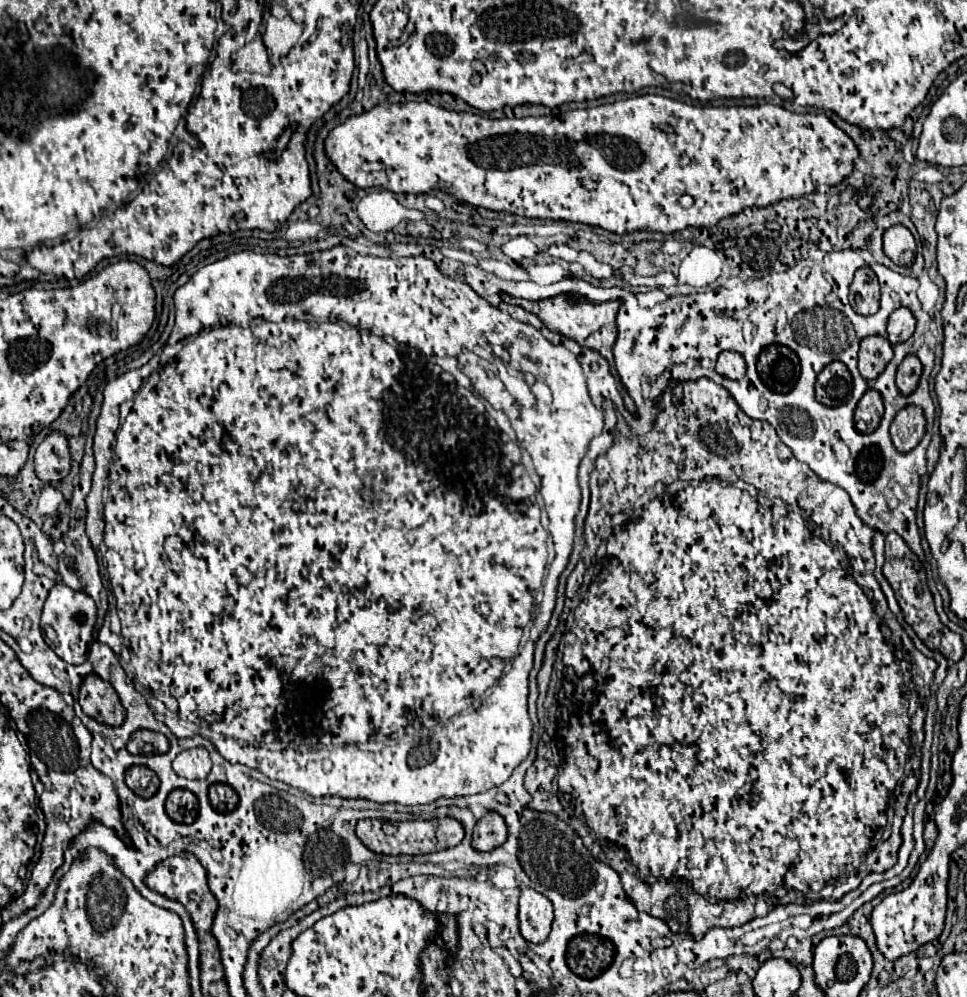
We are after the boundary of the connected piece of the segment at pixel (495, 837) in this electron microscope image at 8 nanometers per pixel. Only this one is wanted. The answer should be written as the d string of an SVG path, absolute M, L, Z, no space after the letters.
M489 811L485 817L481 817L473 829L473 847L477 851L491 851L503 845L505 839L507 839L507 823L495 811Z

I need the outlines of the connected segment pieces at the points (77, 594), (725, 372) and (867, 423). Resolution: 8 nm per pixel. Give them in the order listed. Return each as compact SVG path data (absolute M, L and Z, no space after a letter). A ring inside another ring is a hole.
M57 583L43 605L43 617L41 617L41 629L45 633L45 641L47 645L67 663L71 665L79 665L87 659L87 651L89 645L93 641L93 625L97 623L97 607L95 601L83 593L83 591L73 591L71 587L67 587L65 583ZM47 623L53 627L55 631L55 639L51 641L47 637Z
M723 351L715 363L715 371L729 379L741 379L745 375L745 359L737 351Z
M869 389L857 403L855 409L855 425L861 433L871 433L883 417L883 401L879 391Z

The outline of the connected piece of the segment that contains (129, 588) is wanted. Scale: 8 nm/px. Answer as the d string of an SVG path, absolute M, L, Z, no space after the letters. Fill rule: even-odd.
M339 245L339 247L333 247L333 249L327 249L327 251L315 251L315 253L307 253L307 255L293 255L293 257L279 257L279 255L259 255L259 253L253 253L253 251L241 251L241 253L233 253L233 255L227 255L227 257L223 257L223 259L219 259L219 261L215 261L215 263L211 263L211 265L205 265L205 267L201 267L201 269L199 269L199 271L197 271L197 273L195 273L195 275L193 275L193 277L191 277L191 279L189 279L189 281L187 281L187 283L185 283L185 285L181 285L181 287L179 287L179 289L177 289L177 291L175 291L175 297L173 297L173 301L175 301L175 311L177 311L177 317L175 317L175 325L173 325L173 331L171 331L171 337L169 337L169 341L167 341L167 345L165 345L165 347L163 347L163 351L161 351L161 353L157 353L157 355L155 355L155 357L153 357L153 359L151 359L151 361L149 361L149 363L145 363L145 365L143 365L143 367L139 367L139 369L133 369L133 371L127 371L127 373L123 373L123 375L121 375L121 377L117 377L117 379L113 379L113 381L109 381L109 383L107 383L107 387L105 387L105 401L103 401L103 407L101 407L101 415L99 415L99 419L97 419L97 431L95 431L95 441L93 441L93 451L95 451L95 463L97 463L97 469L95 469L95 473L93 473L93 485L91 485L91 491L89 491L89 495L87 495L87 537L89 537L89 541L91 541L91 543L93 543L93 547L95 547L95 549L97 549L97 547L99 547L99 543L101 543L101 541L103 541L103 527L105 527L105 545L107 545L107 553L105 553L105 559L107 559L107 569L109 569L109 579L111 579L111 585L113 585L113 595L115 595L115 599L117 599L117 615L119 615L119 619L121 619L121 627L123 627L123 633L121 633L121 635L123 635L123 643L125 643L125 645L127 645L127 649L129 649L129 653L131 653L131 665L133 665L133 671L135 671L135 677L137 677L137 681L139 681L139 683L141 683L141 685L143 685L143 687L145 687L145 689L149 689L149 691L151 691L151 693L153 693L153 697L155 697L155 699L159 699L159 701L163 701L163 703L165 703L165 707L167 707L167 709L169 709L169 711L171 711L171 713L175 713L175 715L177 715L177 717L179 717L179 719L181 719L181 721L183 721L183 723L187 723L187 725L195 725L195 727L197 727L197 729L195 729L195 731L197 731L197 733L199 733L199 735L203 735L203 737L209 737L209 739L211 739L211 741L213 741L213 745L215 745L215 747L217 747L217 751L219 751L219 753L221 753L221 755L223 755L223 757L225 757L225 759L227 759L227 761L229 761L229 763L241 763L241 765L247 765L247 767L251 767L251 769L259 769L259 771L261 771L261 773L265 773L265 775L267 775L267 777L269 777L269 779L277 779L277 781L283 781L283 783L287 783L287 785L293 785L293 787L297 787L297 789L301 789L301 791L305 791L305 793L309 793L309 795L313 795L313 797L323 797L323 795L339 795L339 797L343 797L343 799L357 799L357 797L361 797L361 799L369 799L369 801L375 801L375 803L401 803L401 805L421 805L421 803L433 803L433 801L437 801L437 799L439 799L439 797L455 797L455 795L457 795L457 797L463 797L463 795L475 795L475 793L483 793L483 791L487 791L487 789L491 789L491 787L497 787L497 785L501 785L501 781L505 781L505 779L507 779L507 777L509 777L509 775L511 775L511 773L513 773L513 769L515 769L515 767L517 767L517 765L519 765L519 763L521 763L521 761L523 761L523 759L525 759L525 757L527 757L527 753L529 753L529 749L531 749L531 719L529 719L529 715L527 715L527 687L529 687L529 685L527 685L527 675L529 675L529 671L531 671L531 667L533 667L533 647L535 647L535 641L537 641L537 639L539 639L539 635L541 635L541 633L543 633L543 631L545 631L545 629L547 629L547 623L549 623L549 619L551 619L551 611L553 611L553 607L555 607L555 595L557 595L557 579L559 579L559 575L561 575L561 573L563 573L563 569L565 569L565 567L567 567L567 561L569 561L569 555L571 555L571 545L573 545L573 533L575 533L575 515L577 515L577 511L579 511L579 506L580 506L580 503L581 503L581 490L580 490L580 486L579 486L579 479L577 479L577 469L579 469L579 463L581 463L581 459L583 459L583 457L585 457L585 453L587 453L587 445L589 445L589 443L591 443L591 439L593 439L593 437L597 437L597 435L599 435L599 433L601 433L601 431L603 431L603 417L601 417L601 411L599 411L599 409L597 409L597 407L595 407L595 405L593 405L593 403L591 403L591 397L589 397L589 393L587 393L587 385L585 385L585 375L583 375L583 369L581 369L581 365L579 365L579 361L577 361L577 357L575 357L575 355L573 355L573 353L571 353L571 351L569 351L569 349L567 349L567 347L563 347L563 345L553 345L553 343L549 343L549 341L547 341L547 339L545 339L545 337L543 337L543 335L541 335L541 333L539 333L539 331L537 331L537 329L535 329L535 327L531 327L531 325L525 325L525 323L521 323L521 321L515 321L515 319L513 319L513 317L511 317L511 315L509 315L509 313L503 313L503 311L499 311L499 309L495 309L495 307L493 307L493 305L489 305L489 303L487 303L487 301L485 301L485 299L483 299L483 297L479 297L479 295L477 295L477 293L475 293L475 291L473 291L473 289L471 289L471 287L469 287L469 285L467 285L467 283L463 283L463 281L455 281L455 279L451 279L451 277L445 277L445 275L443 275L443 273L441 273L441 271L439 271L439 269L437 269L437 265L435 265L435 263L433 263L433 261L431 261L431 259L427 259L427 257L423 257L423 255L417 255L417 257L401 257L401 259L383 259L383 257L369 257L369 255L359 255L359 253L355 253L355 251L353 251L353 249L351 249L351 247L341 247L341 245ZM479 335L481 335L481 347L489 347L489 345L503 345L503 347L505 347L505 349L507 349L507 351L515 351L515 361L521 361L521 367L523 367L523 369L525 369L525 371L531 371L531 373L530 373L530 372L523 372L523 371L522 371L522 370L521 370L521 372L522 372L522 373L523 373L523 375L524 375L524 380L525 380L525 381L526 381L526 383L527 383L527 384L528 384L528 386L529 386L529 387L530 387L530 389L531 389L531 391L532 391L532 392L534 392L534 391L535 391L535 390L536 390L536 391L537 391L537 392L540 392L540 382L541 382L541 383L542 383L542 384L545 384L545 385L547 385L547 387L548 387L548 389L550 389L550 391L551 391L551 395L552 395L552 401L553 401L553 405L551 405L551 403L552 403L552 401L551 401L551 402L549 402L549 401L548 401L548 400L543 400L543 399L540 399L540 400L539 400L539 399L537 399L537 398L536 398L536 400L537 400L537 401L538 401L538 402L537 402L537 409L525 409L525 408L523 408L523 407L522 407L522 406L521 406L521 405L519 405L519 404L518 404L518 403L517 403L517 402L516 402L516 401L515 401L515 400L514 400L514 399L513 399L513 398L512 398L512 396L511 396L511 395L510 395L510 393L509 393L509 409L505 409L505 413L507 413L507 416L506 416L506 414L505 414L505 413L504 413L504 412L503 412L503 411L501 411L501 410L496 410L496 409L494 409L494 408L493 408L493 407L492 407L492 406L491 406L491 405L489 405L489 404L488 404L488 403L486 403L486 404L485 404L485 401L483 401L483 399L481 399L481 397L479 397L479 395L475 395L475 393L473 393L473 391L469 391L469 389L471 389L471 388L472 388L472 385L471 385L471 381L470 381L470 379L469 379L469 378L468 378L468 377L467 377L467 376L466 376L466 375L479 375L479 373L483 373L483 369L477 369L477 367L481 367L481 364L479 364L479 361L481 361L481 359L479 359L479 357L477 357L477 355L475 355L475 351L473 351L473 349L475 349L475 345L479 345ZM131 397L133 397L133 409L131 409L131 413L129 413L129 415L127 415L127 419L125 419L125 421L123 421L123 425L119 425L119 405L121 405L121 403L123 403L123 401L127 401L127 399L131 399ZM463 415L467 415L467 421L461 421L461 417L463 417ZM511 439L512 439L512 440L513 440L513 441L518 441L518 440L517 440L517 439L519 439L519 441L521 441L521 445L523 445L523 447L525 447L525 449L527 449L527 451L529 451L529 454L528 454L528 453L527 453L527 451L526 451L526 450L522 450L522 451L519 451L519 447L517 447L517 445L515 445L515 443L511 443ZM530 458L531 458L531 459L533 459L533 465L535 465L535 471L537 471L537 475L539 475L539 477L541 477L541 485L539 485L539 492L538 492L538 488L537 488L537 486L536 486L536 484L535 484L535 483L533 483L533 481L531 481L531 477L529 477L529 473L527 473L527 471L521 471L521 463L522 463L522 464L523 464L523 463L527 463L527 464L528 464L528 463L530 463L530 462L531 462L531 459L530 459ZM107 477L109 477L109 497L107 497L107 503L105 503L105 521L103 521L103 501L101 501L101 493L103 493L103 487L105 487L105 481L107 481ZM433 717L445 717L445 719L447 719L447 717L453 717L453 721L445 721L445 725L441 725L441 729L431 729L431 727L429 727L429 719L433 719Z

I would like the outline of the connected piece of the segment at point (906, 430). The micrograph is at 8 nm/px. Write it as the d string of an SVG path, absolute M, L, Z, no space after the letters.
M917 405L903 407L891 423L893 445L903 453L911 451L925 435L925 423L927 421L925 421L921 407L917 407Z

